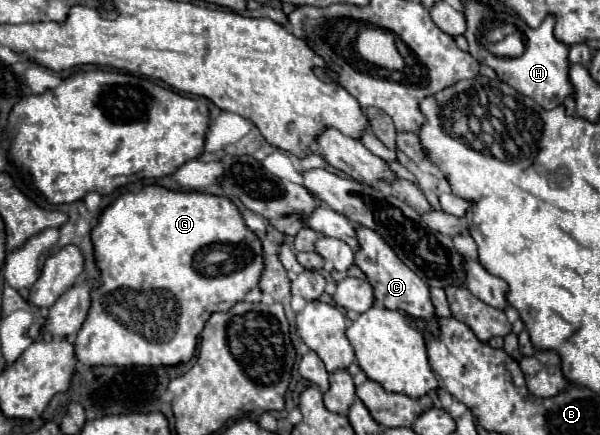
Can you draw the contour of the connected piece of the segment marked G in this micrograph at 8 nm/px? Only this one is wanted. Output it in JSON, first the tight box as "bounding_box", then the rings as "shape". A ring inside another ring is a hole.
{"bounding_box":[74,185,264,367],"shape":[[[146,185],[138,193],[122,193],[102,211],[100,223],[90,231],[90,237],[102,285],[92,289],[88,317],[74,341],[76,359],[86,367],[188,363],[208,317],[242,301],[258,285],[264,265],[262,243],[244,225],[236,205],[226,197],[198,191],[168,191],[160,185]]]}

